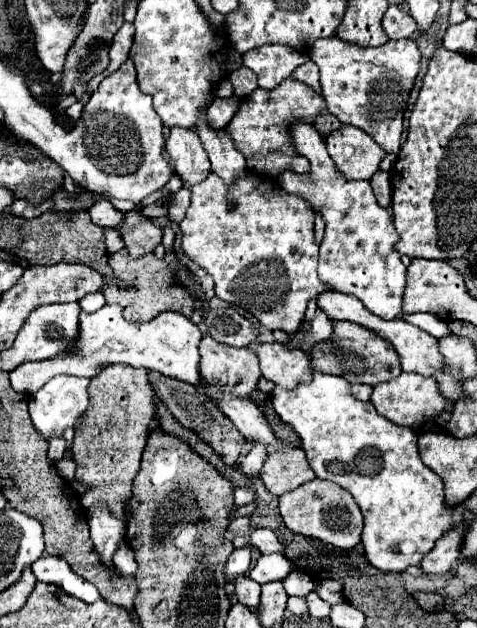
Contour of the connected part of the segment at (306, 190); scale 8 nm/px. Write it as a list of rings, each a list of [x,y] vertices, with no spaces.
[[[293,121],[289,125],[289,137],[291,137],[297,153],[305,155],[311,161],[311,173],[299,175],[299,173],[285,171],[281,187],[285,191],[301,195],[305,201],[309,201],[313,205],[313,209],[323,215],[325,225],[327,225],[325,239],[321,243],[321,253],[319,253],[319,279],[323,283],[329,283],[333,291],[355,295],[371,313],[379,315],[381,319],[397,319],[401,315],[401,297],[405,291],[405,265],[401,263],[399,253],[395,253],[395,243],[397,243],[399,235],[393,227],[389,213],[377,203],[369,181],[349,183],[339,175],[339,171],[335,171],[335,163],[331,161],[331,157],[327,155],[327,149],[325,149],[325,139],[319,135],[319,131],[311,123]]]

